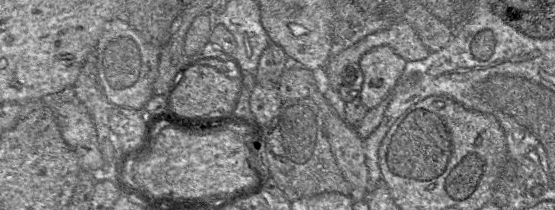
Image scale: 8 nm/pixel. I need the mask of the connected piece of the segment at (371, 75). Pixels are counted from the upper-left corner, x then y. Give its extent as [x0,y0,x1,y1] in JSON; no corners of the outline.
[360,46,407,109]

